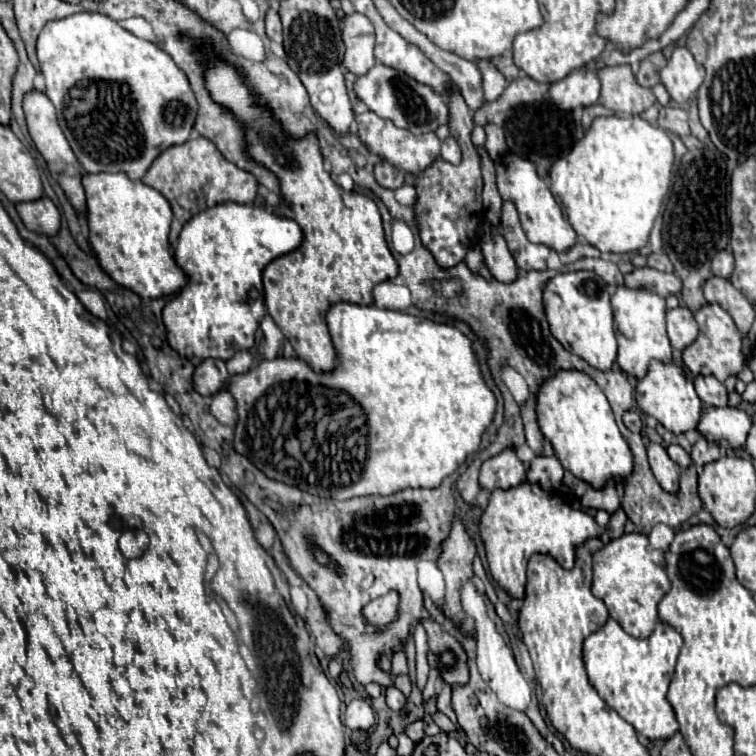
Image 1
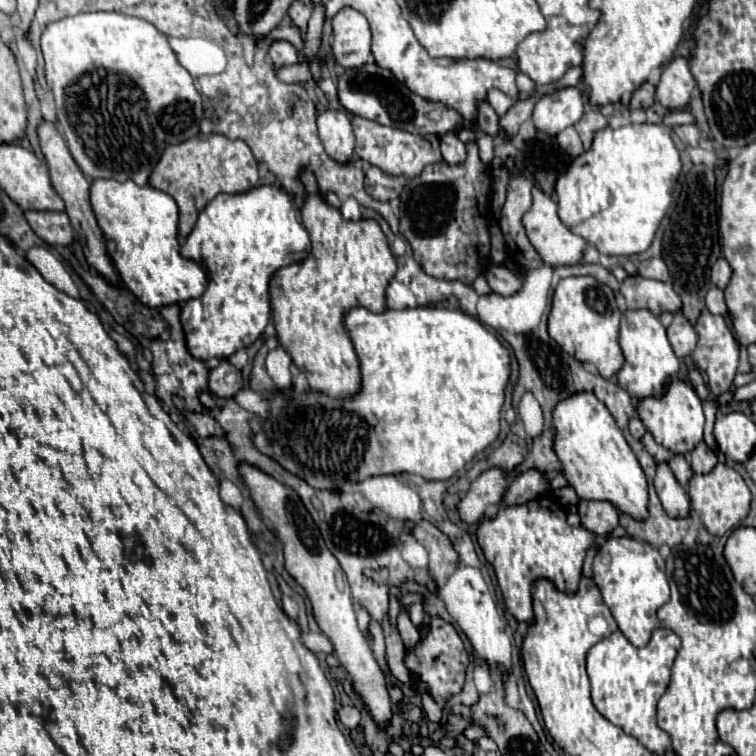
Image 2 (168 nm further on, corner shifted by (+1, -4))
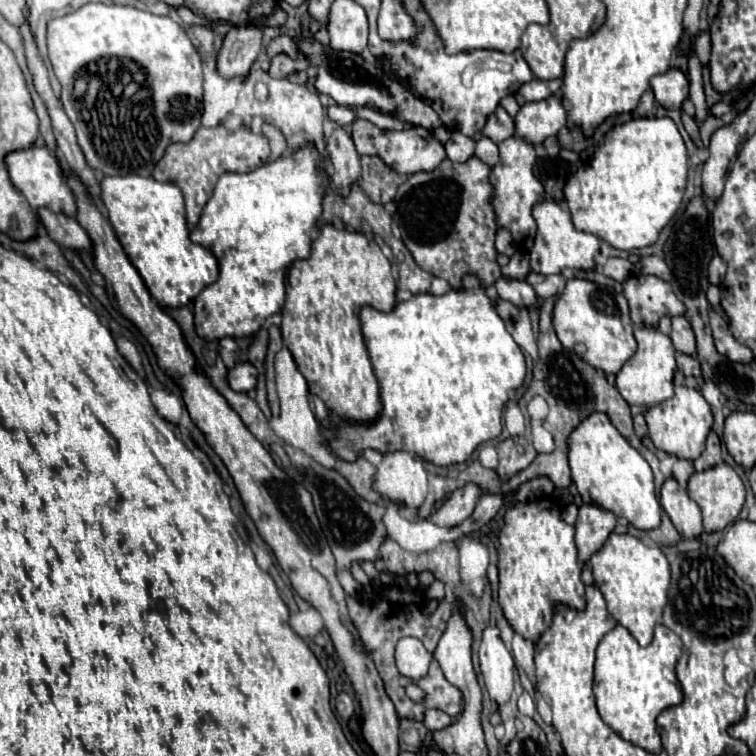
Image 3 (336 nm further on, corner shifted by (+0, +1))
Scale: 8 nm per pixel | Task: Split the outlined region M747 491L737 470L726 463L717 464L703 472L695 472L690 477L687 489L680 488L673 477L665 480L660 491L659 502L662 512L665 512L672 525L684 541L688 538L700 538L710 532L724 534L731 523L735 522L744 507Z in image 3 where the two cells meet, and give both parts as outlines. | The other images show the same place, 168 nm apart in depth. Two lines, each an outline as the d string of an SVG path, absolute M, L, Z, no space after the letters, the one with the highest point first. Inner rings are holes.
M726 463L717 464L703 472L695 472L687 484L688 496L698 505L703 518L703 533L710 532L724 534L731 523L735 522L744 507L747 491L737 470Z
M673 477L665 480L658 497L662 512L670 517L672 525L676 527L684 541L704 536L700 508L688 496L687 489L680 488Z

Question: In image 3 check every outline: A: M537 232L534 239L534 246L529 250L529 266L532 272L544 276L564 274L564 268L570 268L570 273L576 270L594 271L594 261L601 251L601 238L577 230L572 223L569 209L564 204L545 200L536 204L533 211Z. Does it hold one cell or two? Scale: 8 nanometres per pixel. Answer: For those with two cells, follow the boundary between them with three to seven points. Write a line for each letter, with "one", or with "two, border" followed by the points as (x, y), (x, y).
A: one

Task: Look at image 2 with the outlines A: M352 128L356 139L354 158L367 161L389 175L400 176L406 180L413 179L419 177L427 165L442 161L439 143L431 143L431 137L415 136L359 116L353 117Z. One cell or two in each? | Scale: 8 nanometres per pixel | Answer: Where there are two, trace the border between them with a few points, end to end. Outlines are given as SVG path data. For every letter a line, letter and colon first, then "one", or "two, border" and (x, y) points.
A: one

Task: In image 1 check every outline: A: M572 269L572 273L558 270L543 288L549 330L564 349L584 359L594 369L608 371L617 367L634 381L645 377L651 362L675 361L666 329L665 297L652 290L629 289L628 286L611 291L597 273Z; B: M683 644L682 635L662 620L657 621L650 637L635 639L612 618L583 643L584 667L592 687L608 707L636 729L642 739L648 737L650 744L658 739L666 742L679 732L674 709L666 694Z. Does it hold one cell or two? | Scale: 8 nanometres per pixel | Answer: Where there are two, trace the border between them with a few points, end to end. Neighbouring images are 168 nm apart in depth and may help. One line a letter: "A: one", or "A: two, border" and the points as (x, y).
A: two, border (612, 291), (610, 294), (610, 304), (616, 338), (616, 358), (614, 361), (616, 366)
B: one

